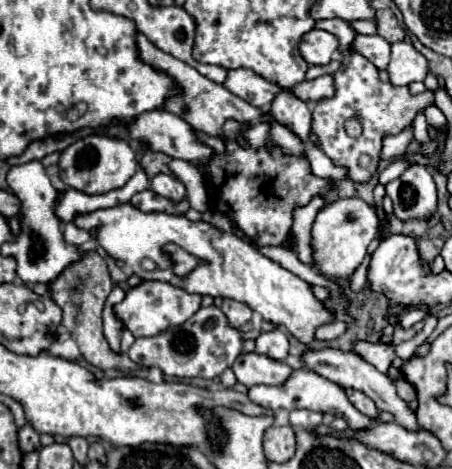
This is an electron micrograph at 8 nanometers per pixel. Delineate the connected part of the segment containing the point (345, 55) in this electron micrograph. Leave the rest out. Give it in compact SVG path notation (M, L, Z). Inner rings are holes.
M342 18L318 20L316 28L318 30L326 30L326 32L330 32L330 34L334 34L338 38L338 42L340 42L338 50L342 54L342 60L340 60L338 72L334 74L336 94L332 98L324 98L324 100L318 100L314 104L314 110L312 110L312 130L318 136L318 144L326 152L326 156L336 166L346 168L348 176L354 182L364 184L364 182L368 182L376 174L380 138L386 136L386 134L398 134L404 128L412 126L416 114L420 114L430 104L434 104L434 92L432 90L424 90L422 94L412 96L408 86L384 84L378 78L378 68L372 62L368 62L362 54L350 52L352 50L352 42L356 38L356 32L352 30L350 22L344 22ZM348 118L360 118L362 136L352 138L352 136L346 134L344 122Z

